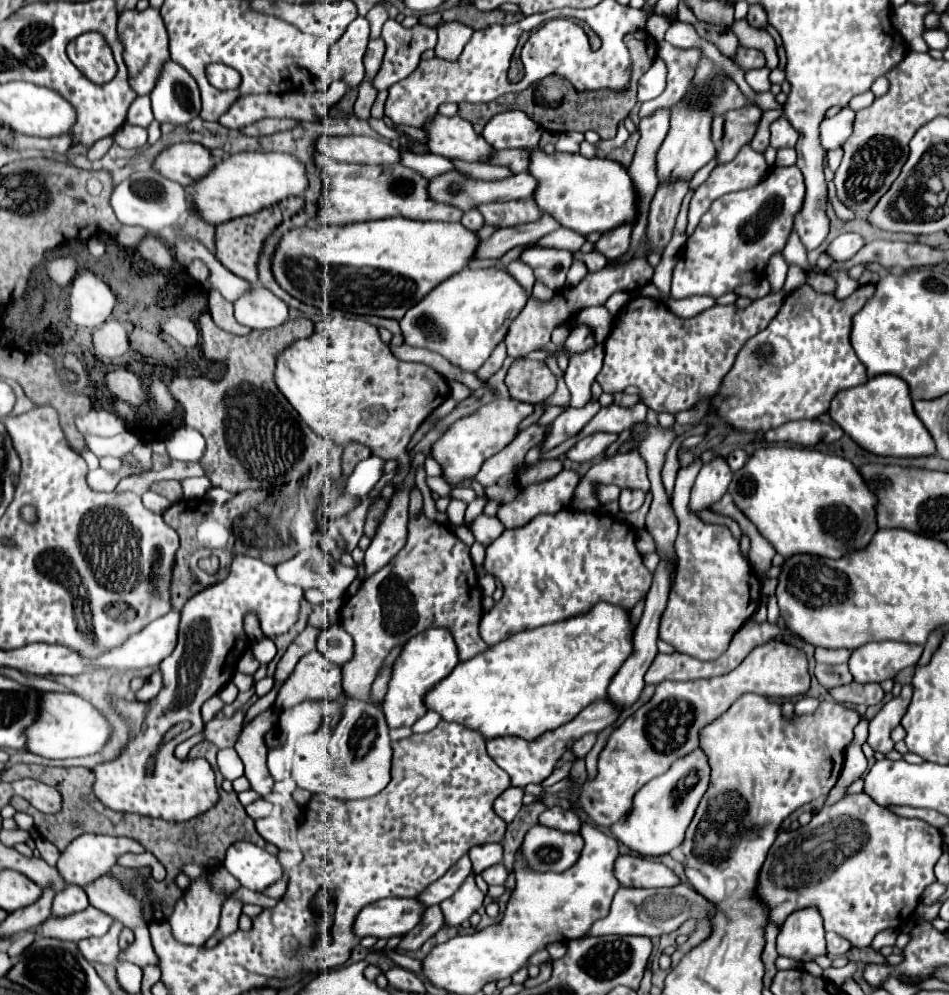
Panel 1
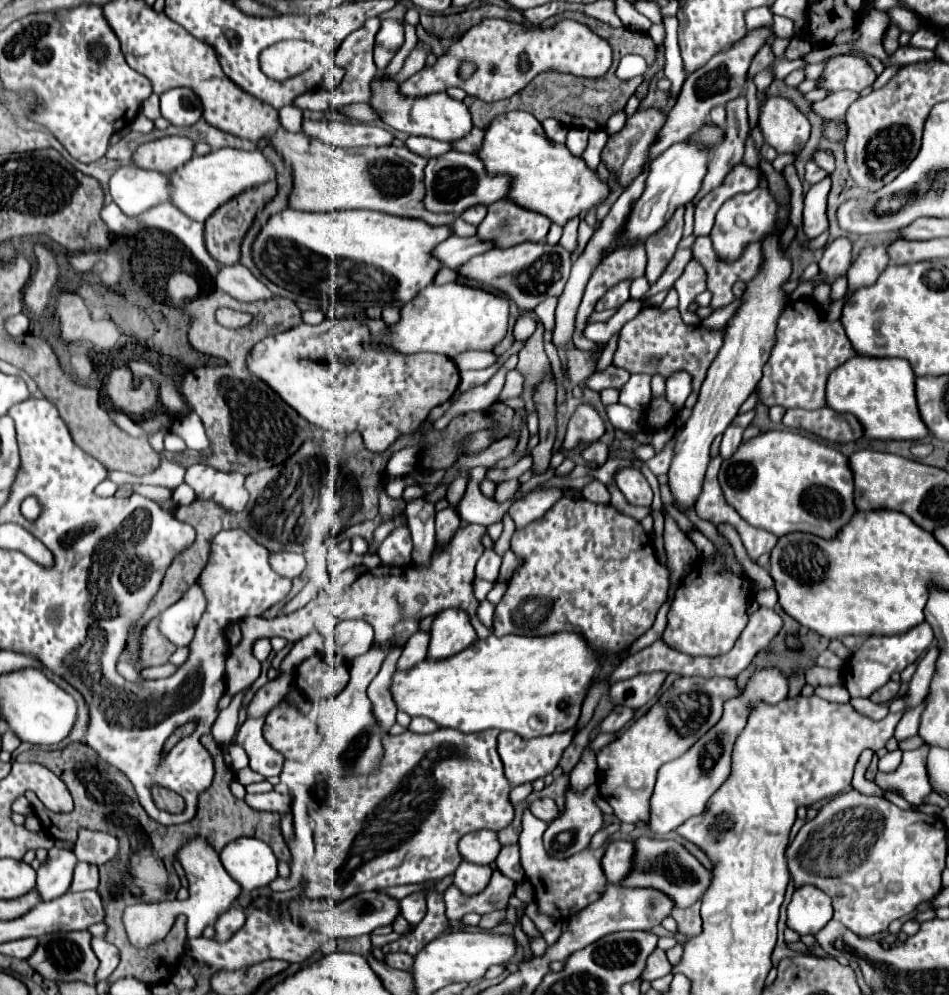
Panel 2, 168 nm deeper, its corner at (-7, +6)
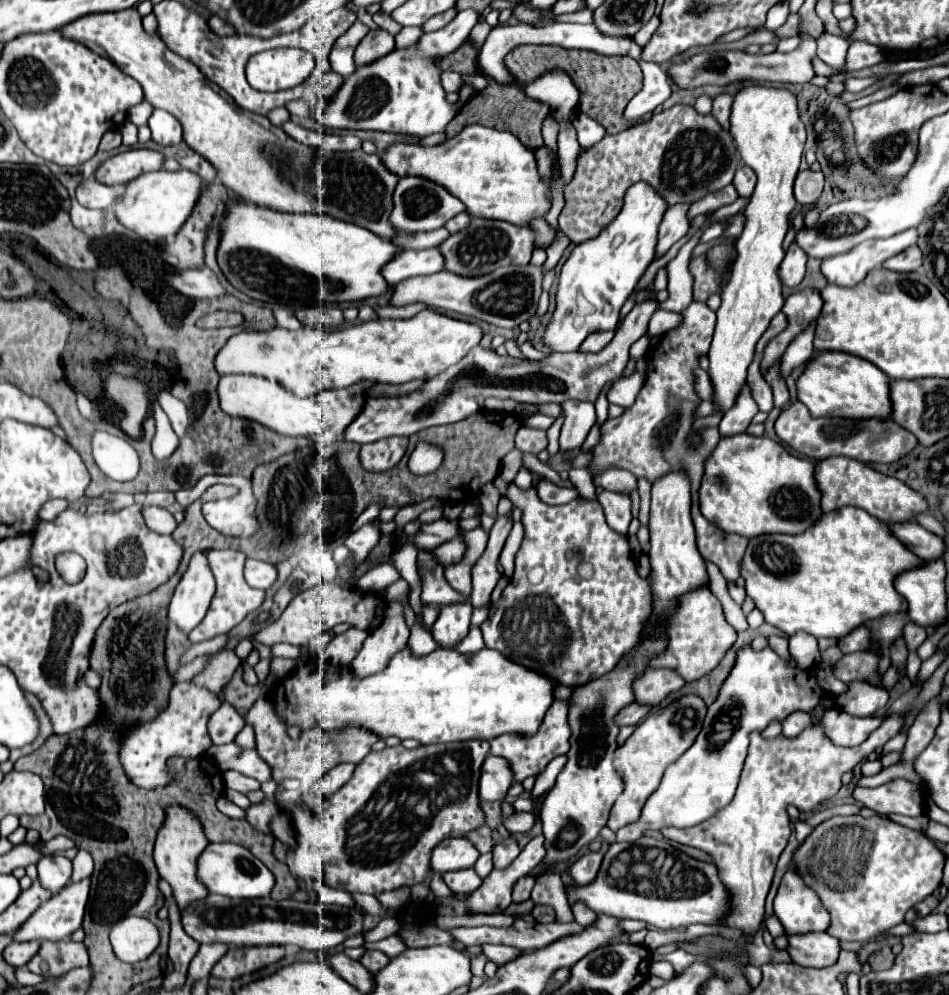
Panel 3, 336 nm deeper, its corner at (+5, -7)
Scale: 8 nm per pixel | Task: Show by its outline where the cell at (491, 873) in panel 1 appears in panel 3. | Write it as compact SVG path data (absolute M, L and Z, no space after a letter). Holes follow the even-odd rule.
M513 836L505 838L501 844L497 844L497 846L493 848L493 864L495 864L495 868L505 868L505 866L509 866L509 862L515 860L519 852L521 852L521 850L519 850L519 846L517 846L517 840L515 840Z

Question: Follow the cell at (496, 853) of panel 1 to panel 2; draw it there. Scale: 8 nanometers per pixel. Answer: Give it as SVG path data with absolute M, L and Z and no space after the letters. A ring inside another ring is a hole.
M495 831L469 833L469 835L461 837L459 847L461 847L463 859L469 863L477 863L477 865L493 863L501 851L501 843L499 843Z

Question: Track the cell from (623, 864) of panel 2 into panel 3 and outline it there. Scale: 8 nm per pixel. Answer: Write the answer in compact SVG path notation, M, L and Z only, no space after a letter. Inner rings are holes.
M589 852L579 856L575 862L571 862L567 866L567 874L577 882L577 884L585 884L591 882L597 876L597 866L601 866L601 858L603 852Z

